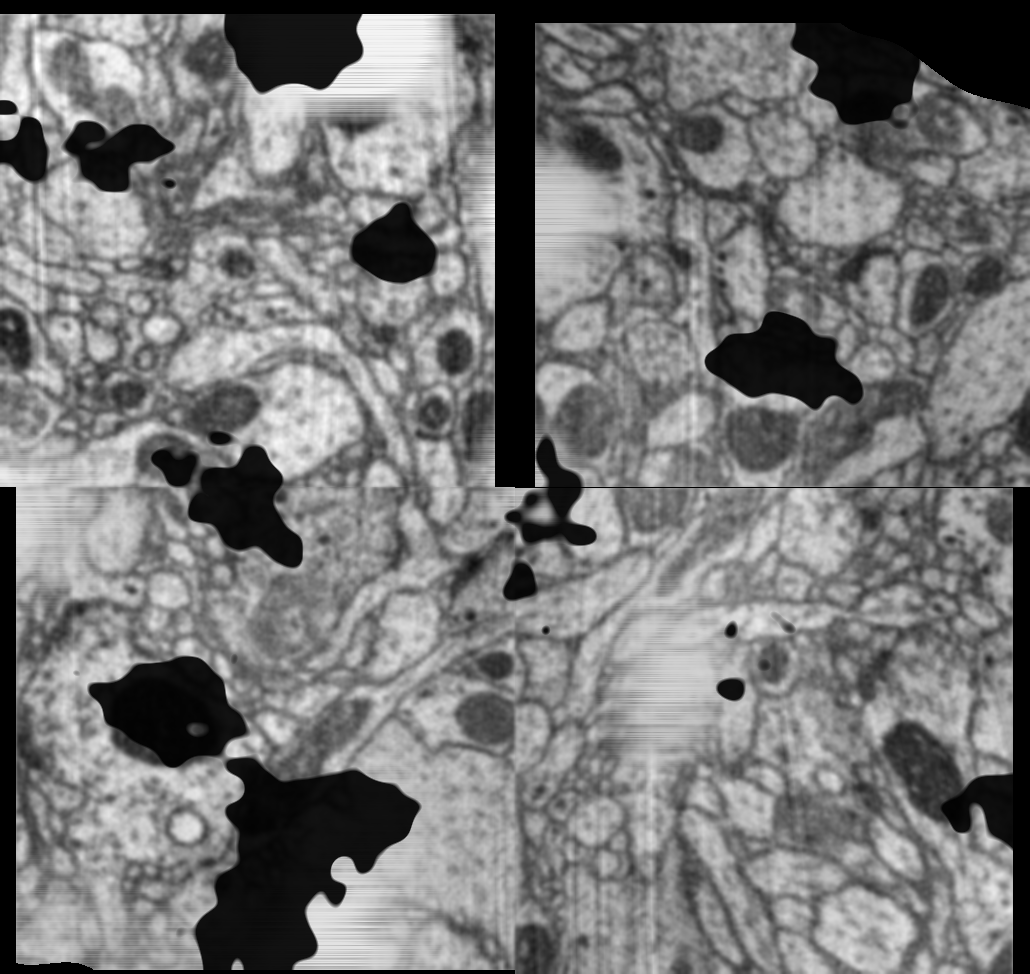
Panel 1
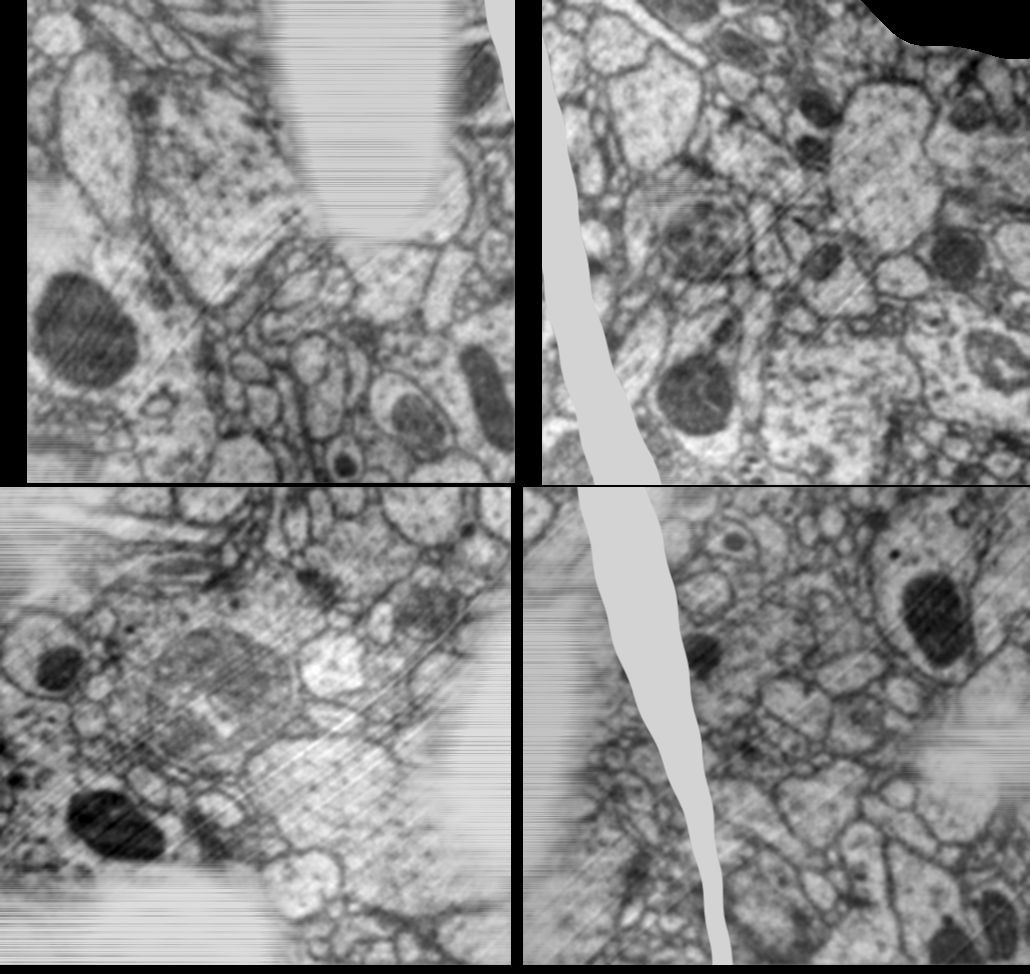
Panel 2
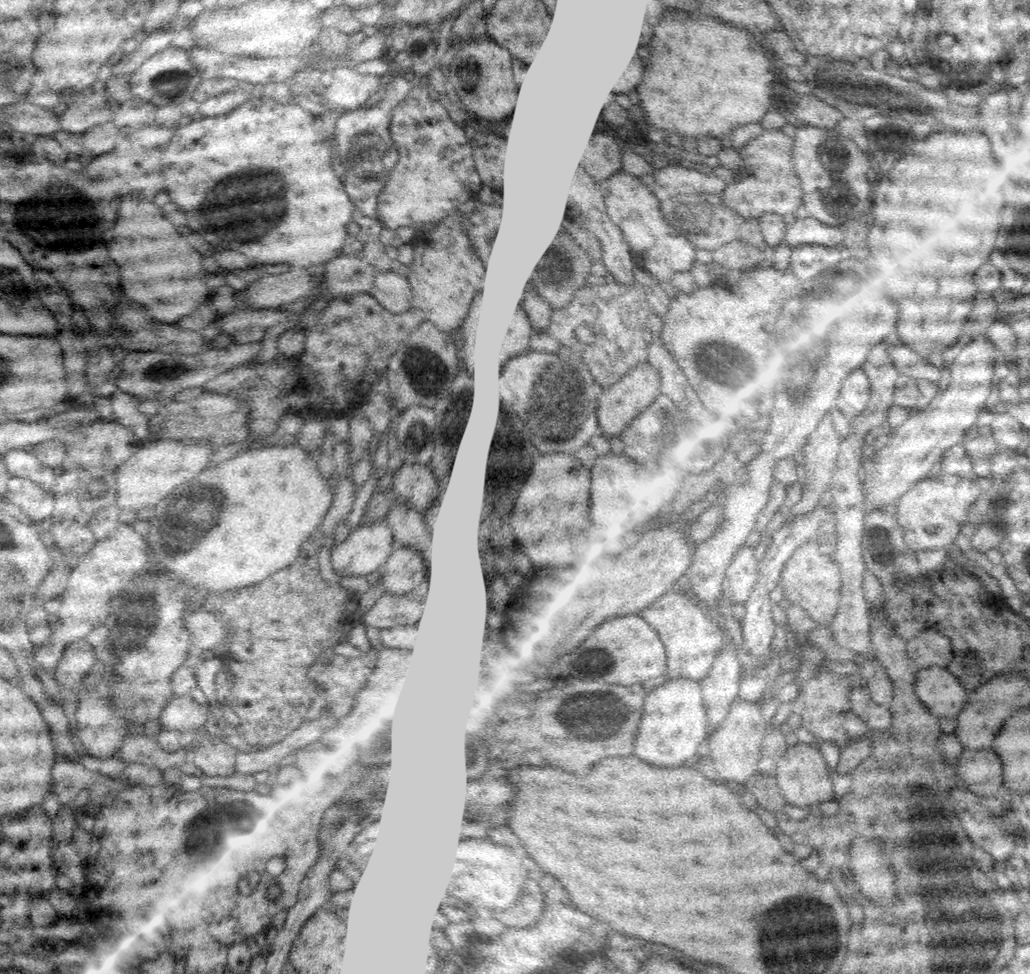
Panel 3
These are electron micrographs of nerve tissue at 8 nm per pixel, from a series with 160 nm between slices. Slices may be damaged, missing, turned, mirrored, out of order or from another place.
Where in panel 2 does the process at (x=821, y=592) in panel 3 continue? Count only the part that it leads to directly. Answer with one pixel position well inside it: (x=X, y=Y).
(x=709, y=593)

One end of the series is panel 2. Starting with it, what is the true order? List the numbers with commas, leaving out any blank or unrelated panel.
2, 1, 3

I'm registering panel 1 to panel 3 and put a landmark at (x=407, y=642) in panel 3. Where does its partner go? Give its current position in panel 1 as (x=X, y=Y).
(x=427, y=594)

